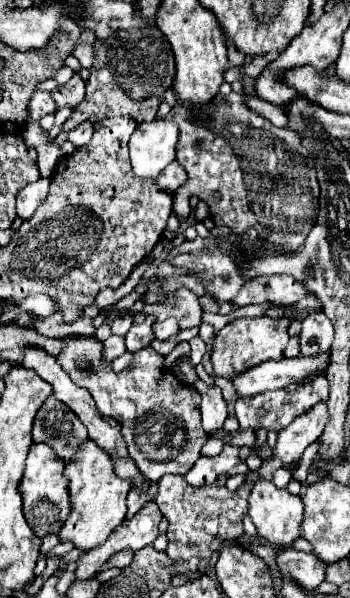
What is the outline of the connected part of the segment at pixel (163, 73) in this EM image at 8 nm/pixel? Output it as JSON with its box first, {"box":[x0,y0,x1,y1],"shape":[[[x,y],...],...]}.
{"box":[63,27,175,131],"shape":[[[157,27],[119,31],[111,39],[95,43],[95,63],[89,69],[87,95],[79,103],[71,117],[63,123],[63,131],[71,131],[83,121],[103,121],[105,117],[127,115],[137,123],[153,121],[155,113],[163,101],[165,91],[171,87],[175,75],[173,51],[165,35]]]}

